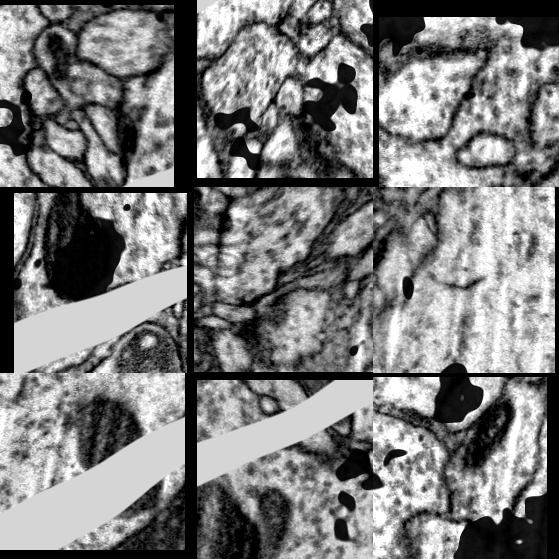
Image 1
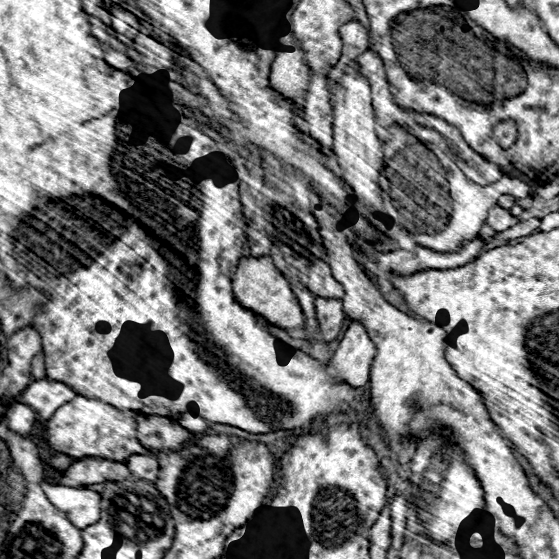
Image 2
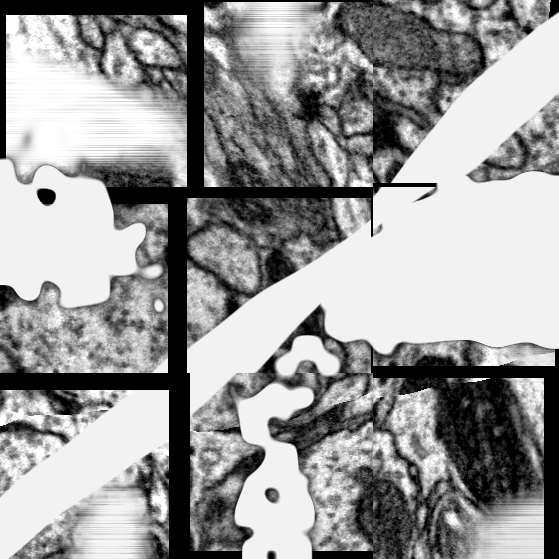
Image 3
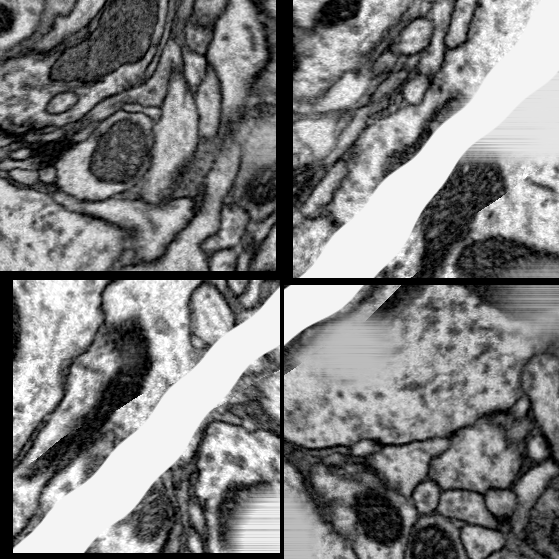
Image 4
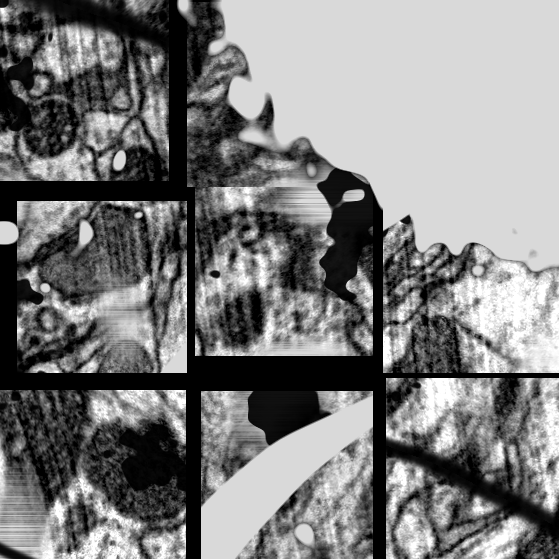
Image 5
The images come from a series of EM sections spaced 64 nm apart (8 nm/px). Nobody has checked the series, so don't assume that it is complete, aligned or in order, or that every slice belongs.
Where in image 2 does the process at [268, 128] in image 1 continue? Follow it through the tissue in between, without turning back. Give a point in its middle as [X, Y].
[143, 467]

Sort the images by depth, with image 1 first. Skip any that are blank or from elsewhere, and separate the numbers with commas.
1, 3, 4, 2, 5

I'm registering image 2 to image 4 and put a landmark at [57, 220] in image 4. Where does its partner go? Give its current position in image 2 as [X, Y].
[468, 276]

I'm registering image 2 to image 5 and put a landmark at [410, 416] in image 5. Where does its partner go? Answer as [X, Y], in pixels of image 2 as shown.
[339, 197]

